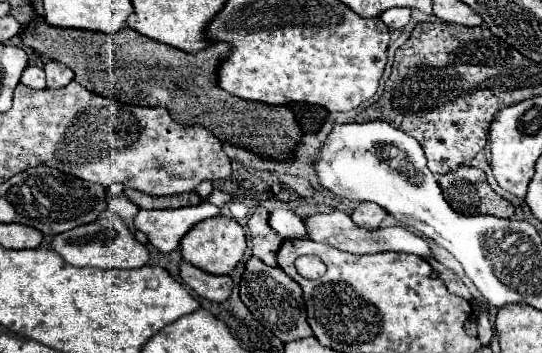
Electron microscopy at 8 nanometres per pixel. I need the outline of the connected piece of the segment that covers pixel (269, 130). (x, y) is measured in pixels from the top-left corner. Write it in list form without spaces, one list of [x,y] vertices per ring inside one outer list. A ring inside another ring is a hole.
[[[44,19],[26,27],[20,37],[26,47],[32,47],[36,53],[70,67],[76,81],[88,91],[130,105],[164,107],[170,111],[174,121],[182,125],[202,125],[222,143],[244,147],[274,161],[288,161],[302,141],[302,129],[288,107],[242,101],[218,87],[214,81],[216,67],[230,49],[228,45],[214,43],[200,53],[186,53],[144,37],[130,27],[124,27],[116,35],[106,35],[78,29],[64,31],[50,27]]]

